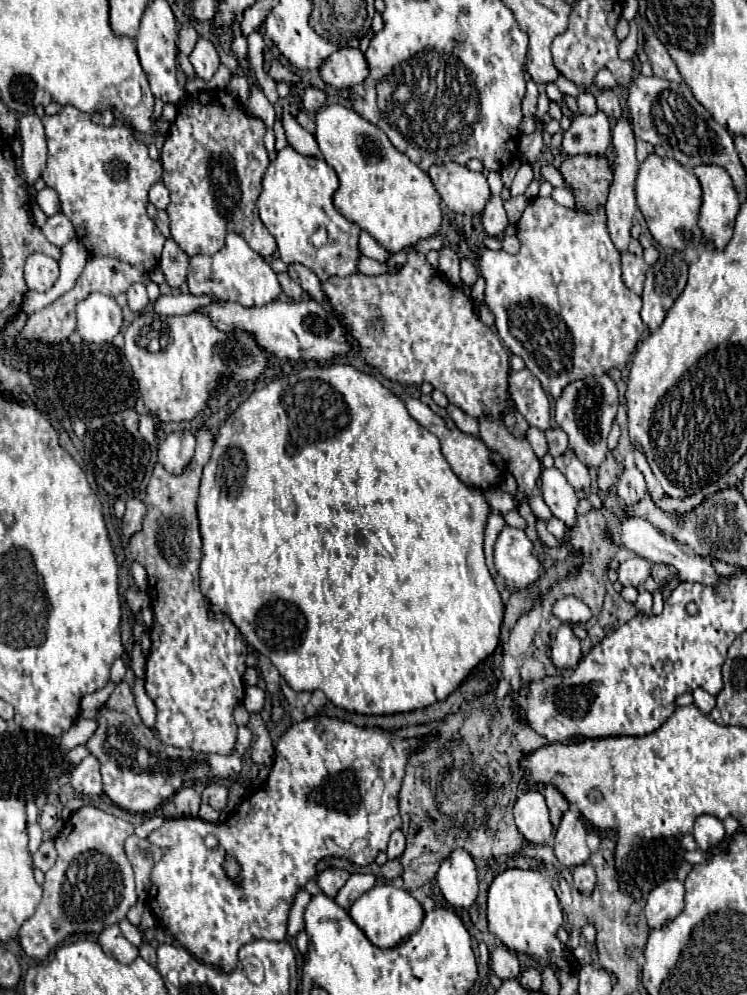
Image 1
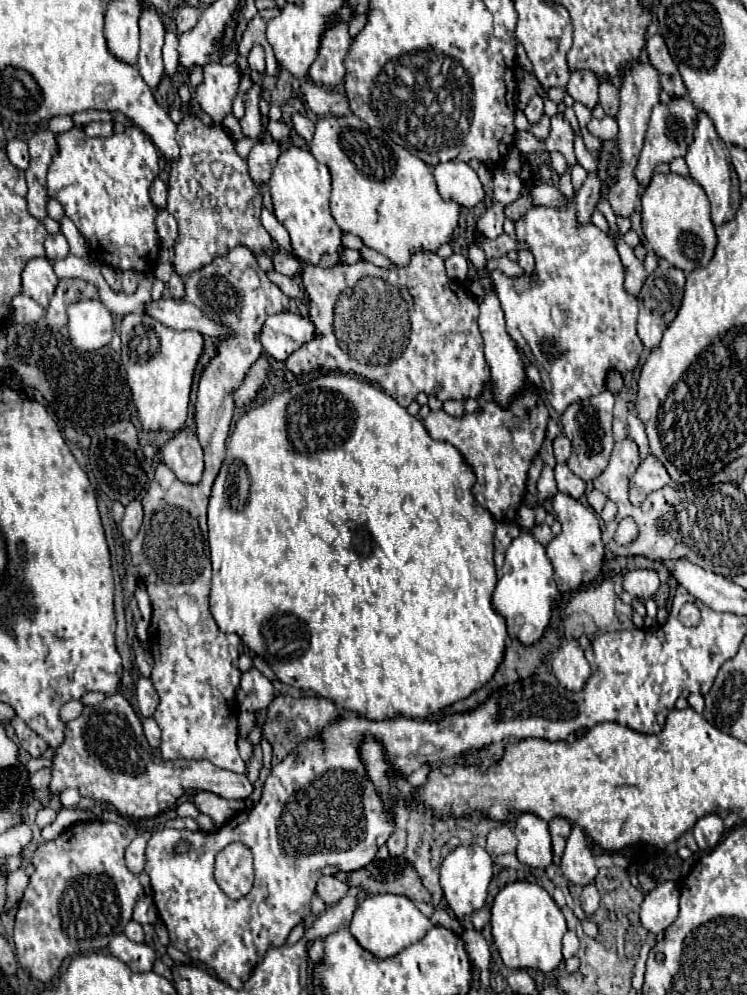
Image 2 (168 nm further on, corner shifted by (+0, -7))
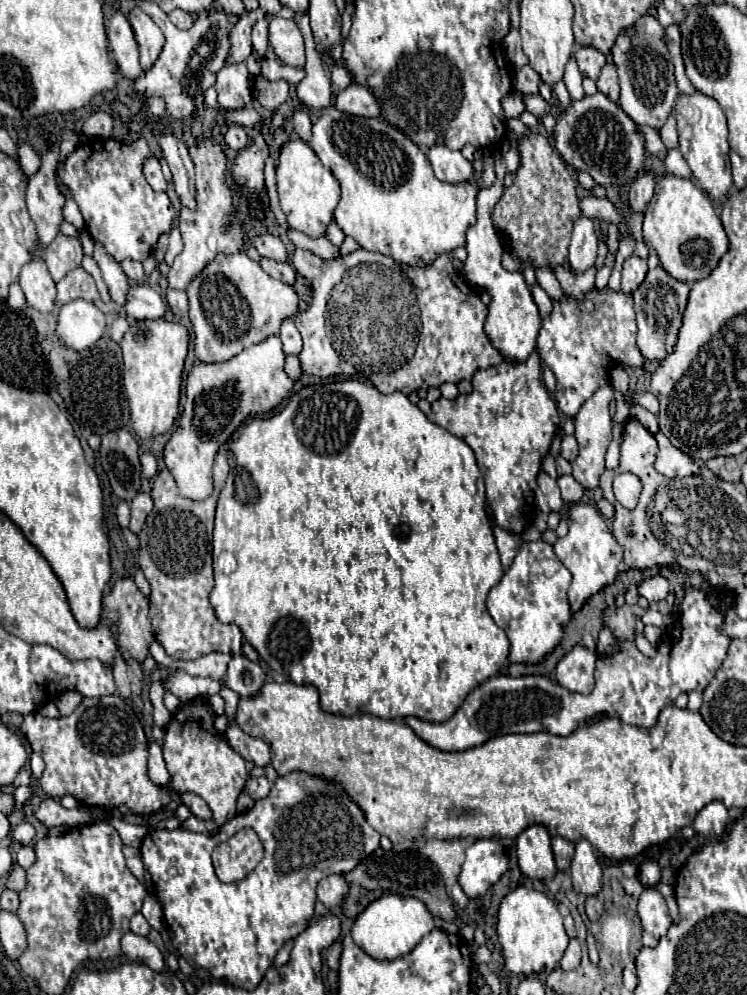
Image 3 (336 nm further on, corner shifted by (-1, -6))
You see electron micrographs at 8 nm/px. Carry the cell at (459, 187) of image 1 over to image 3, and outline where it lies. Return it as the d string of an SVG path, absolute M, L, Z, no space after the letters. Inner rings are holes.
M430 146L426 150L426 156L434 168L434 174L442 182L458 184L472 178L474 170L472 164L460 154L460 150L450 150L448 146Z

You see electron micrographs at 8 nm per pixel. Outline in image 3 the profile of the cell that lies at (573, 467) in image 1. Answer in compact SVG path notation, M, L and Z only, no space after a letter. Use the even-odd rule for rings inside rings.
M560 476L558 478L558 486L560 486L560 492L562 492L562 500L564 502L568 502L568 504L580 502L580 498L584 494L584 488L572 476Z

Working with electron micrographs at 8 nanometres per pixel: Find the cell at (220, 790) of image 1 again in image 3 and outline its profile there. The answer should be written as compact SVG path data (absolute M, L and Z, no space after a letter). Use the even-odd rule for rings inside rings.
M184 792L184 794L180 794L180 800L182 800L182 804L186 804L186 806L190 808L190 812L192 812L196 818L202 818L202 820L210 820L210 818L212 818L210 808L206 806L206 802L204 802L198 794Z

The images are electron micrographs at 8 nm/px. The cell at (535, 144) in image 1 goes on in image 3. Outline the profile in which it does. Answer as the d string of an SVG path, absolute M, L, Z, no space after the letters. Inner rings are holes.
M528 64L516 72L516 86L520 92L538 94L538 84L540 84L540 76Z

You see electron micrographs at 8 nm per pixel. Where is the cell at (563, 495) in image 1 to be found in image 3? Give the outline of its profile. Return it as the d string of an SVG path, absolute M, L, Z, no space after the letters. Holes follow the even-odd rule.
M582 502L574 504L568 512L568 524L570 524L570 530L564 538L560 538L554 544L554 552L560 558L560 562L574 576L570 590L568 590L568 598L570 598L572 612L580 612L584 602L588 602L590 596L594 596L604 586L608 586L616 580L624 552L622 552L622 546L612 536L610 528L606 524L606 518L600 514L598 508L594 508L590 504L582 504Z

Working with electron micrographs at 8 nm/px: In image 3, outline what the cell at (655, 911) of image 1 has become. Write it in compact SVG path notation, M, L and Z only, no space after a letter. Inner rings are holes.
M646 888L642 892L638 900L638 916L642 920L644 932L652 934L654 938L662 938L672 924L668 906L656 888Z

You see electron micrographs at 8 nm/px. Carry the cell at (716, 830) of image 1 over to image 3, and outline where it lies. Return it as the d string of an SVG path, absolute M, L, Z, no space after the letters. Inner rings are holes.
M710 802L706 804L694 818L692 828L702 834L704 838L710 840L718 840L722 838L724 830L726 830L726 822L728 822L728 810L722 802Z

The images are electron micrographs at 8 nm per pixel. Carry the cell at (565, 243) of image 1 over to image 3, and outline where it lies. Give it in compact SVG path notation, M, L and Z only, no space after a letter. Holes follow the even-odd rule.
M594 288L584 300L568 296L566 302L556 302L552 314L542 318L536 348L542 362L556 374L556 402L566 416L576 416L580 406L608 382L608 370L614 364L628 364L636 368L644 364L636 346L632 296L624 292L610 292L610 288Z

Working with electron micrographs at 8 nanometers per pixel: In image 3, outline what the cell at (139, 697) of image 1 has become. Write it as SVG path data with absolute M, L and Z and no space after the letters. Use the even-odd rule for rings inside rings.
M156 742L150 744L148 776L150 776L150 780L152 780L156 786L164 786L164 788L168 788L170 774L168 774L168 770L166 770L166 764L164 764L164 758L162 758L162 748L160 748Z

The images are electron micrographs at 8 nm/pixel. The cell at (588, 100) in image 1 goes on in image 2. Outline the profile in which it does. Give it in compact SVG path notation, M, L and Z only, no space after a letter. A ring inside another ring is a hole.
M575 71L571 73L571 79L567 83L567 93L589 109L597 107L599 101L597 89L599 89L599 79L591 71Z

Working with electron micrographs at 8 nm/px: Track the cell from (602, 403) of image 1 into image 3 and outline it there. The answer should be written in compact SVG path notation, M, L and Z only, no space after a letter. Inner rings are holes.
M602 386L576 414L576 440L580 446L578 458L572 462L572 476L576 482L580 482L586 490L598 488L598 478L604 472L604 456L608 450L608 444L612 442L612 416L608 412L608 406L614 398L612 386Z

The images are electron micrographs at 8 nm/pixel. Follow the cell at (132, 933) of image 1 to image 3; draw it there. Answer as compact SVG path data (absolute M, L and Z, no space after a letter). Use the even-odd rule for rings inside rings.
M136 912L136 914L130 918L130 930L132 930L134 934L148 936L148 932L150 932L150 924L148 924L146 918L142 916L142 912Z

